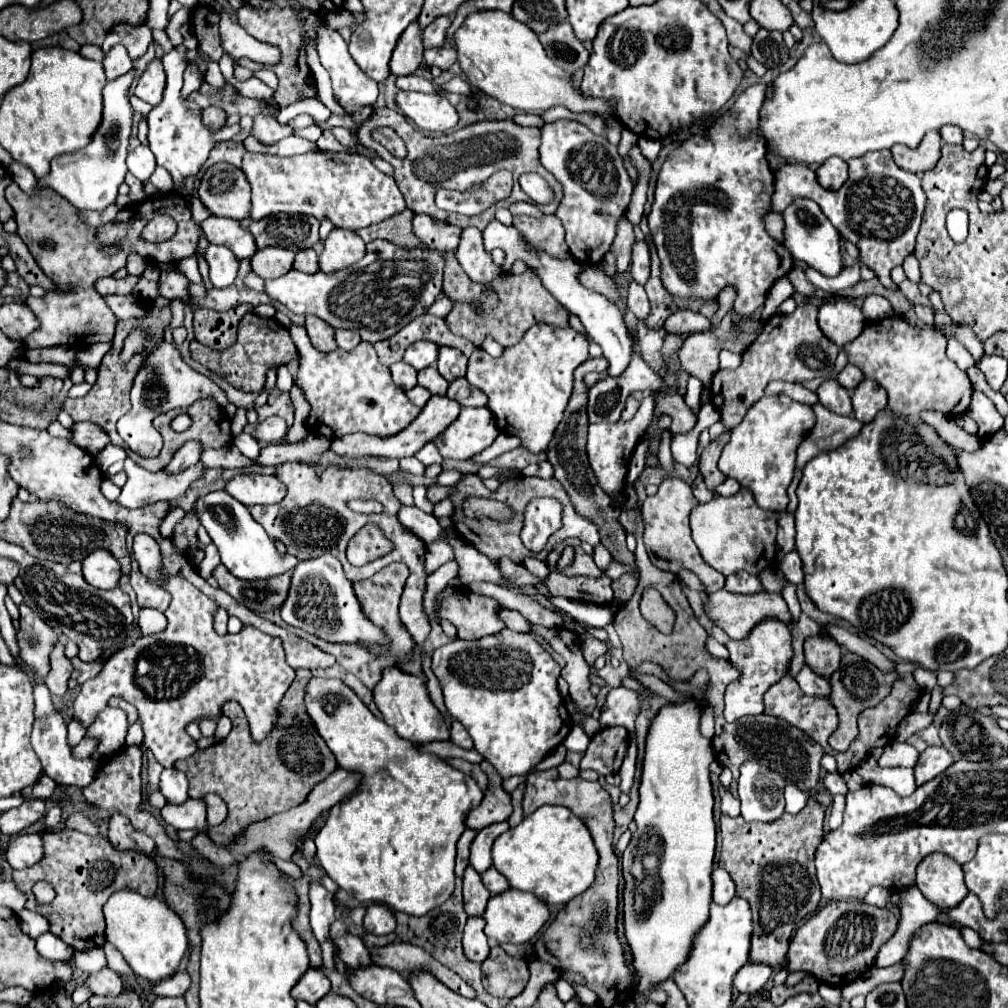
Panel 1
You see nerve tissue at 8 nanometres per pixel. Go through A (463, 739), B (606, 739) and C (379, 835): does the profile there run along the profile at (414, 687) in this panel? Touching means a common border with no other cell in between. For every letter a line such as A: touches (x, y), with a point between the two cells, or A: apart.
A: touches (449, 730)
B: apart
C: touches (398, 734)

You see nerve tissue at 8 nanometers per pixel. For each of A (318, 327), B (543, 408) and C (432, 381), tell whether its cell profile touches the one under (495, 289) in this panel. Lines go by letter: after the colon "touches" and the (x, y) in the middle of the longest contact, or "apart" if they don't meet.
A: apart
B: touches (533, 325)
C: apart

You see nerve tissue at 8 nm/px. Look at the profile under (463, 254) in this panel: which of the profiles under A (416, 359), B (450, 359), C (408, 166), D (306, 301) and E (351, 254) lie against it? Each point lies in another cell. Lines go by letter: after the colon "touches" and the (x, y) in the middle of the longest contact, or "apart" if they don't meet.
A: apart
B: apart
C: touches (473, 226)
D: touches (458, 240)
E: apart

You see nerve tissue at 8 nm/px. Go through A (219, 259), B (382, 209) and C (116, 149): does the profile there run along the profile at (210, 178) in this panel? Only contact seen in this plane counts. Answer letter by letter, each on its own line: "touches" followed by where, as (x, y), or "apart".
A: apart
B: touches (250, 191)
C: apart

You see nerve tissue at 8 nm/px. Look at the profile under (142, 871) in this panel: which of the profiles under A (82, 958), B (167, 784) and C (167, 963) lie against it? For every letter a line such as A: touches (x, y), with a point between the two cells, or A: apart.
A: touches (88, 949)
B: apart
C: touches (107, 901)

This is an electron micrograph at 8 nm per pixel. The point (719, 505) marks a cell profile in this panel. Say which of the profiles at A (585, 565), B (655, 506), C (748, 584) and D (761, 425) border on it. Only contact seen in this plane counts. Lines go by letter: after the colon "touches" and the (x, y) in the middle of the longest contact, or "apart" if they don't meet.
A: apart
B: touches (697, 546)
C: touches (742, 570)
D: touches (756, 502)

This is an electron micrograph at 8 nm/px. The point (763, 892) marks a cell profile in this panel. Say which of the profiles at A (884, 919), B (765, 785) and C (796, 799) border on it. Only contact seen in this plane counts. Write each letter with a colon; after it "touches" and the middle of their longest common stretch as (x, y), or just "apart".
A: touches (787, 951)
B: touches (761, 821)
C: touches (800, 810)

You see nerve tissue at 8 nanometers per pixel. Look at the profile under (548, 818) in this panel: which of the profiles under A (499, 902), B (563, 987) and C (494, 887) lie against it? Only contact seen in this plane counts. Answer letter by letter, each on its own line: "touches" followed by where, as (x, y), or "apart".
A: touches (531, 892)
B: apart
C: touches (502, 874)

